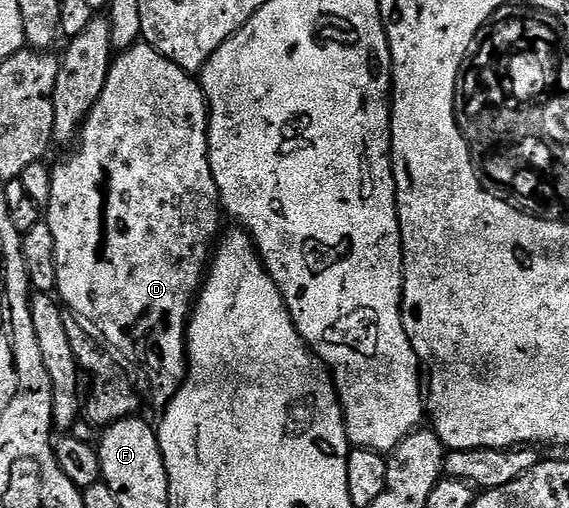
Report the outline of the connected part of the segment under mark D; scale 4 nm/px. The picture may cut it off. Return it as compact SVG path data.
M138 41L134 47L128 47L114 58L107 85L103 85L103 93L99 96L99 101L95 101L95 109L91 109L73 149L58 167L52 168L51 201L47 204L47 221L51 225L51 234L55 236L56 294L68 310L92 325L96 334L118 356L126 355L145 374L145 379L153 390L154 401L158 405L164 405L176 397L177 390L185 381L185 330L189 328L189 313L209 270L211 256L222 230L221 194L217 191L209 164L209 104L205 102L205 93L201 90L200 82L190 72L179 69L175 61L167 61L167 57L163 57L163 53L159 53L149 43Z

